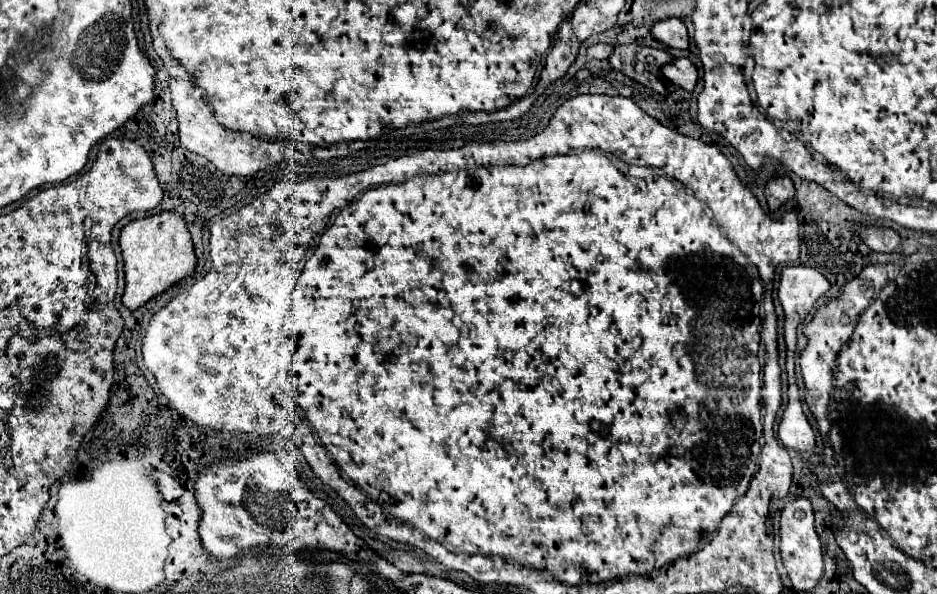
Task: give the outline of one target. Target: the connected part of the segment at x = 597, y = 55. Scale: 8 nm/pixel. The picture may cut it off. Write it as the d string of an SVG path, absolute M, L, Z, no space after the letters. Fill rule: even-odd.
M590 45L588 47L588 55L590 57L594 57L594 59L608 59L610 57L610 53L612 53L612 49L614 47L610 47L610 45Z

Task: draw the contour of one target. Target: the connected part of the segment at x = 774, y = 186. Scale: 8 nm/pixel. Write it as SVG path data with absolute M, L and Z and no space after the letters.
M778 177L766 183L766 201L772 213L778 211L784 201L790 201L794 197L796 197L796 189L790 177Z

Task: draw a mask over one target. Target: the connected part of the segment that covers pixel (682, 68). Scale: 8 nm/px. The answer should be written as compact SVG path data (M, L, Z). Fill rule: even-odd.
M674 59L668 65L664 65L660 69L660 73L664 75L664 79L668 79L672 85L682 87L686 91L692 91L698 79L698 71L692 65L690 59Z

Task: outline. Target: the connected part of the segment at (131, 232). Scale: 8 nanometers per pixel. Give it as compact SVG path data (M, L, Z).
M172 211L128 223L120 233L120 247L126 273L126 289L122 295L122 303L130 311L140 309L154 295L166 291L182 277L188 277L196 267L196 255L188 227L184 219Z

